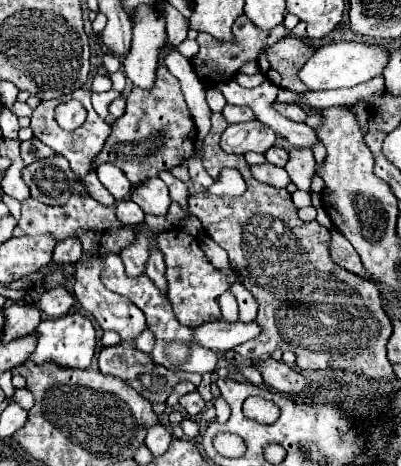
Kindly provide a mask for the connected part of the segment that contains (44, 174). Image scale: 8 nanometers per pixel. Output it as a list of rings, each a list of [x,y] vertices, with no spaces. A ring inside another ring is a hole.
[[[60,154],[24,166],[22,178],[30,188],[30,196],[48,206],[66,204],[76,186],[68,160]]]

